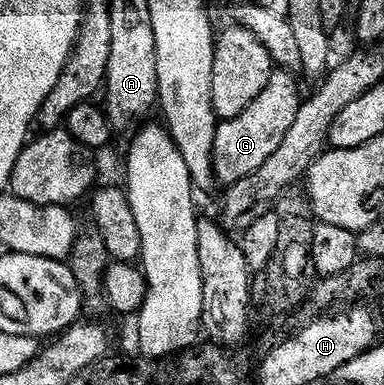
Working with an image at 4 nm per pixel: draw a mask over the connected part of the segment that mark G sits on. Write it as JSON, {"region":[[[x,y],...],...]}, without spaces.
{"region":[[[275,71],[264,94],[260,94],[244,114],[219,123],[214,143],[214,175],[219,181],[223,180],[223,185],[229,186],[240,182],[240,178],[248,178],[248,174],[260,170],[260,166],[276,154],[298,113],[300,95],[294,80],[295,77],[287,71]]]}

